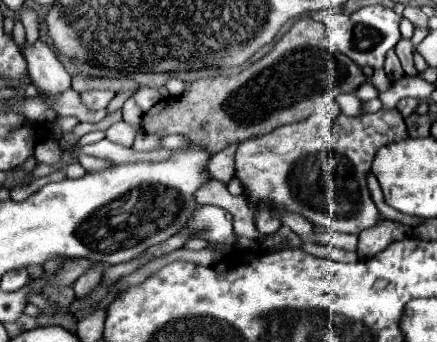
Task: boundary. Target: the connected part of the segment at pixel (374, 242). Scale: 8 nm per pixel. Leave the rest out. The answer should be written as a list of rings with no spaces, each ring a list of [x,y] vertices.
[[[382,220],[376,228],[368,228],[358,234],[360,242],[358,242],[356,254],[360,260],[368,260],[368,258],[376,256],[378,252],[382,252],[388,244],[392,244],[408,234],[410,234],[410,226],[404,226],[394,220]]]

